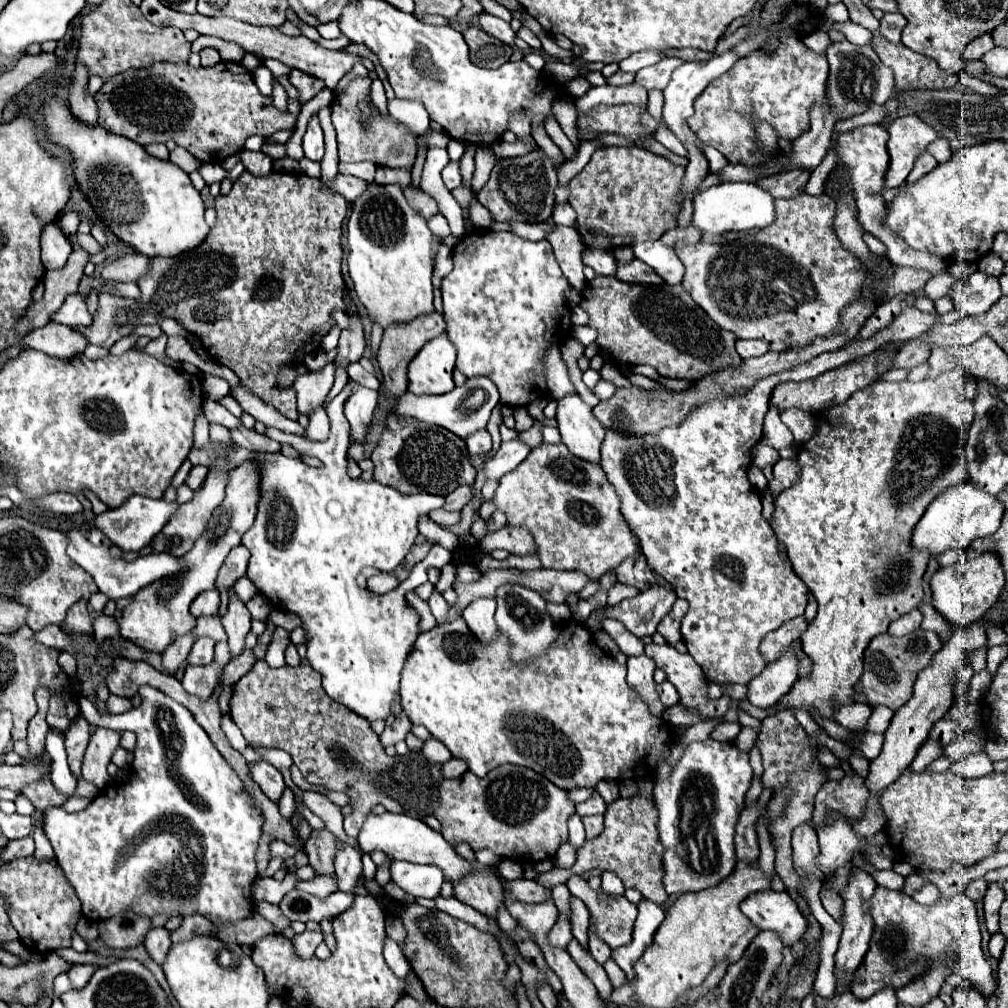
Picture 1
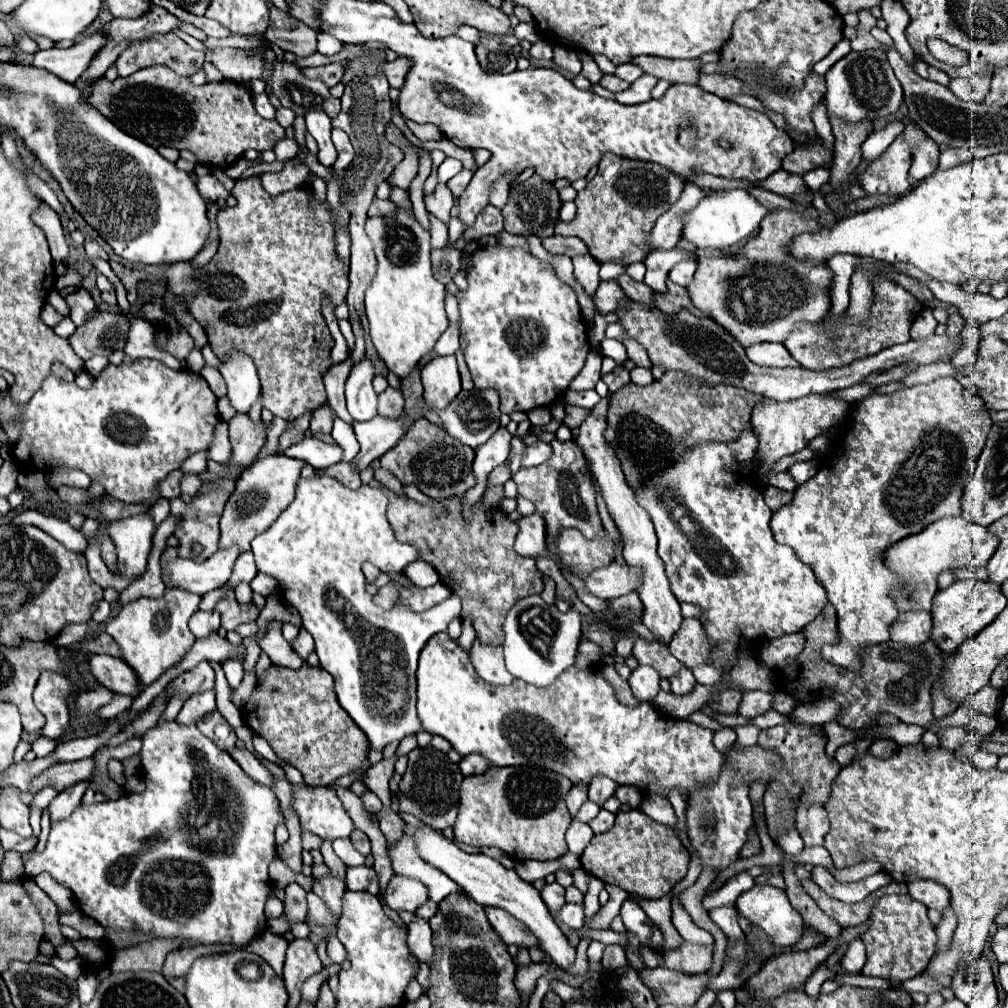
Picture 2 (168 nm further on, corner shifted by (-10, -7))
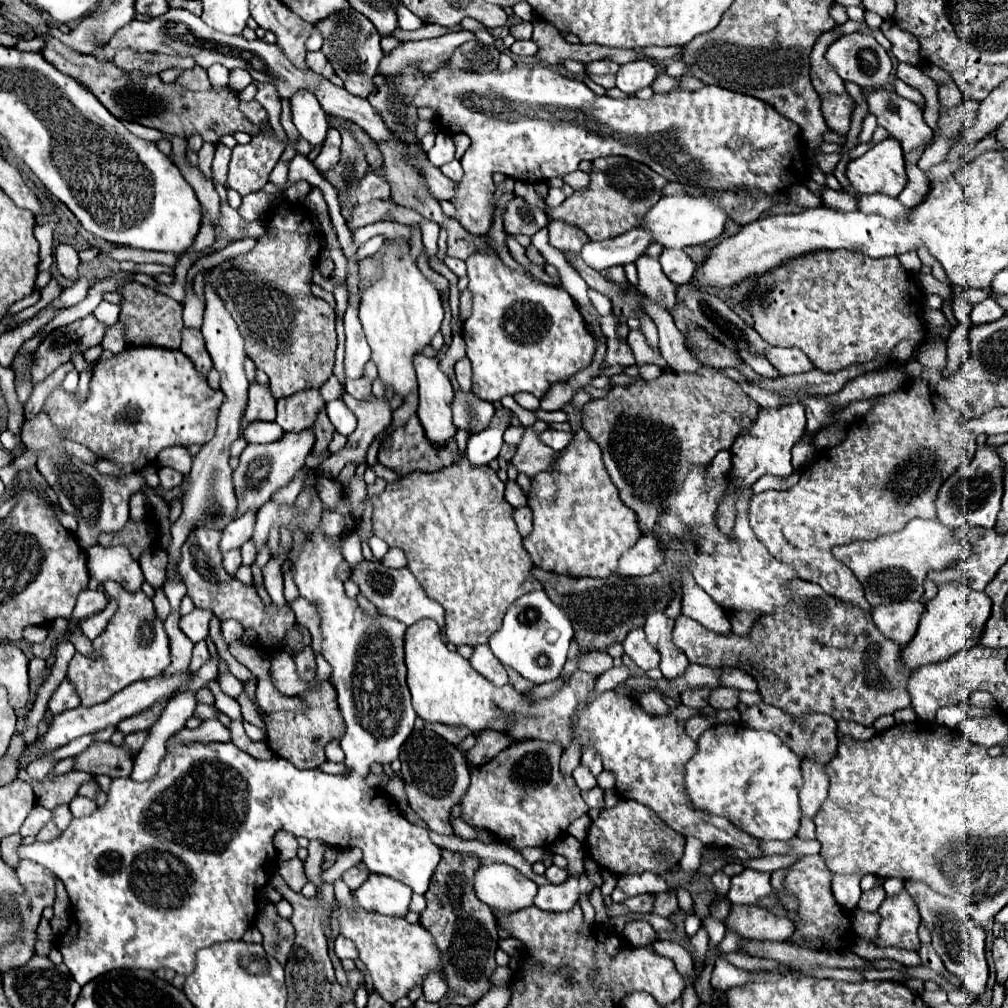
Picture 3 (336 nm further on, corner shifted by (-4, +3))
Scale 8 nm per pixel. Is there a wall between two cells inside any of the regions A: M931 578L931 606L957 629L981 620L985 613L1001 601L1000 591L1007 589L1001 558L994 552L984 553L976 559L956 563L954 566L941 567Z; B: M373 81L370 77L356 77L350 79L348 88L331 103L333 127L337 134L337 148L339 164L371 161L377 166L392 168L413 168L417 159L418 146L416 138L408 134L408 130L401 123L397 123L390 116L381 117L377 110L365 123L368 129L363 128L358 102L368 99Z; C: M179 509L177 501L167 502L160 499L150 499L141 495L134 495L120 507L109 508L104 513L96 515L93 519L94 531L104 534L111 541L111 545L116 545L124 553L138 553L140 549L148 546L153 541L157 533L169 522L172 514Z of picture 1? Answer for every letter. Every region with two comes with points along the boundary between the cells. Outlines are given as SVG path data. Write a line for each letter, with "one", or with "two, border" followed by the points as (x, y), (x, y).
A: one
B: one
C: one

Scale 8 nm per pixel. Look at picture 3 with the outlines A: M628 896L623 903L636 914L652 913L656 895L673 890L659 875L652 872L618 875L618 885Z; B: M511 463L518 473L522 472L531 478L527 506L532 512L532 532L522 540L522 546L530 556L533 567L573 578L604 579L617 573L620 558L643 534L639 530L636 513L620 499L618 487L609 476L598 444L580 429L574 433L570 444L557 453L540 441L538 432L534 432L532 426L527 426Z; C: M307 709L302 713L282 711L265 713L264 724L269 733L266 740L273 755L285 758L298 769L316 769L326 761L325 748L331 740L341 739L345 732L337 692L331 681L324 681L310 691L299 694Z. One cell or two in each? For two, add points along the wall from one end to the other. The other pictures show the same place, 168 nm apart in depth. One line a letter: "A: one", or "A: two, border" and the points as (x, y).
A: two, border (655, 895), (651, 892), (645, 892), (628, 897)
B: two, border (556, 452), (552, 456), (551, 466), (544, 471), (536, 473), (531, 478)
C: one

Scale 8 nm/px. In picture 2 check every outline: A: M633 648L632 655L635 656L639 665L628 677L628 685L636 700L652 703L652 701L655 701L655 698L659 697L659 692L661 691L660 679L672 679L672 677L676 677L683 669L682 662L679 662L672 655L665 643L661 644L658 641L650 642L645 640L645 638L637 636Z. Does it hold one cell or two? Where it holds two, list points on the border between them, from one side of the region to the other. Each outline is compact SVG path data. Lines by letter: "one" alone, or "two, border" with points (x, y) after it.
A: two, border (639, 665), (651, 665), (661, 677)

